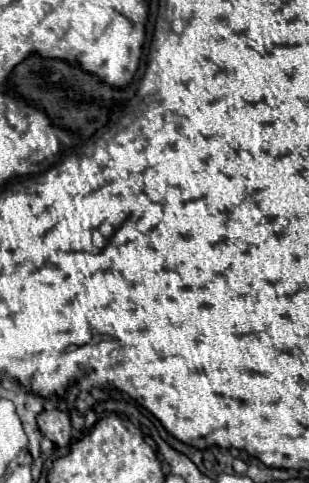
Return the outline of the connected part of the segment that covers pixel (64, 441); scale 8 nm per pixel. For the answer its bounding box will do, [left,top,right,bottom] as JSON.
[38,409,72,447]

